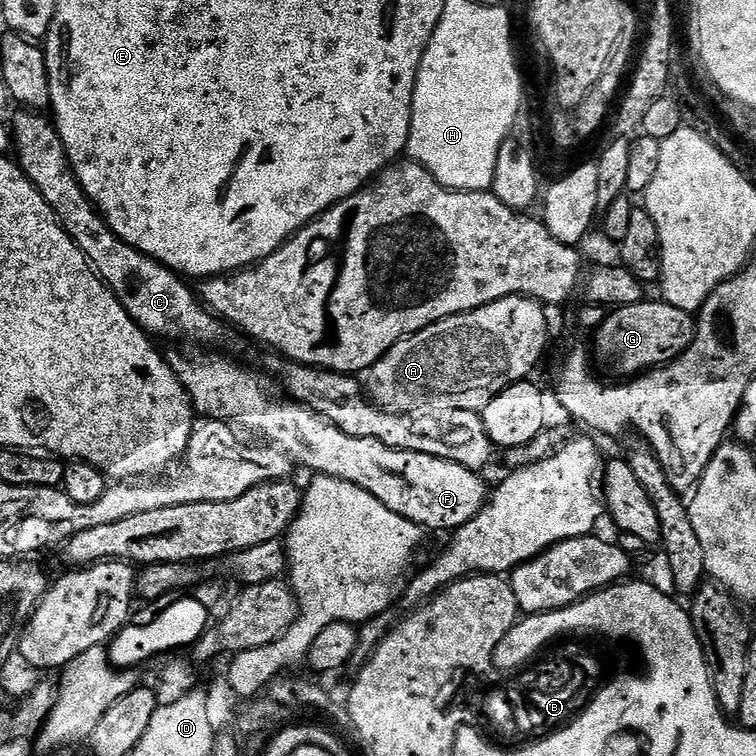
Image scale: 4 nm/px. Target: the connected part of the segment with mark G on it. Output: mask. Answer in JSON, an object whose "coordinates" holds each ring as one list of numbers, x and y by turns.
{"coordinates":[[645,298,634,306,617,308,605,315,594,332,596,356,620,378,635,378,654,368,671,364,696,340,696,322,691,312,683,312,659,299]]}

